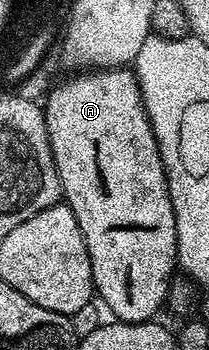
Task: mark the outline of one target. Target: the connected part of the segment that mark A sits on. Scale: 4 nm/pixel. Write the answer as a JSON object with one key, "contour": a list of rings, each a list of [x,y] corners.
{"contour":[[[130,67],[108,68],[106,70],[87,70],[83,76],[75,76],[64,84],[59,84],[47,96],[45,115],[47,118],[47,133],[51,143],[51,153],[55,159],[55,169],[59,175],[61,196],[65,203],[71,207],[77,218],[77,226],[81,226],[81,234],[85,238],[85,246],[89,250],[91,263],[91,282],[94,291],[107,303],[107,308],[112,312],[116,321],[125,324],[142,324],[150,321],[167,303],[167,292],[173,283],[171,271],[176,271],[177,257],[175,255],[175,215],[173,202],[169,198],[167,189],[167,175],[161,162],[161,154],[157,146],[157,138],[147,121],[147,114],[143,110],[143,102],[139,99],[139,86],[134,71]]]}

